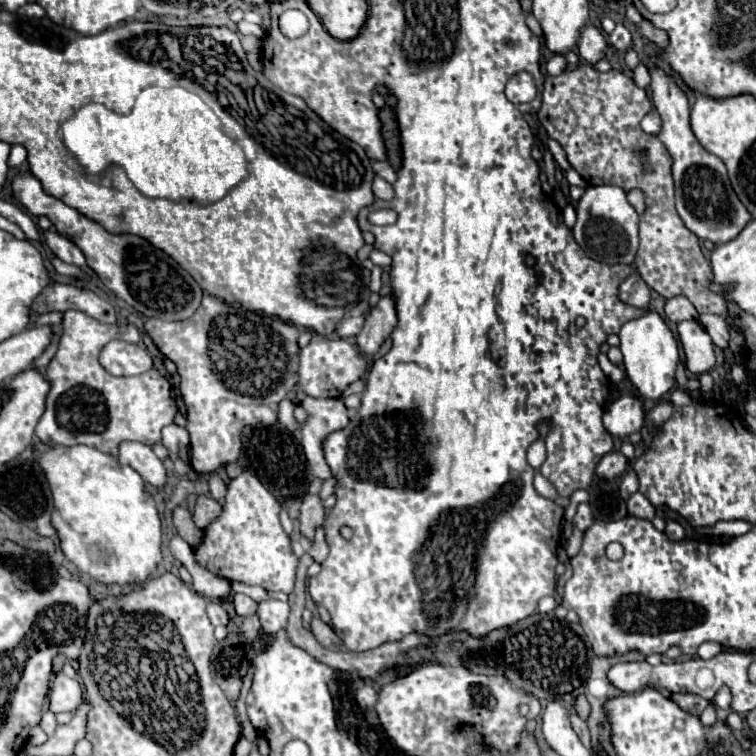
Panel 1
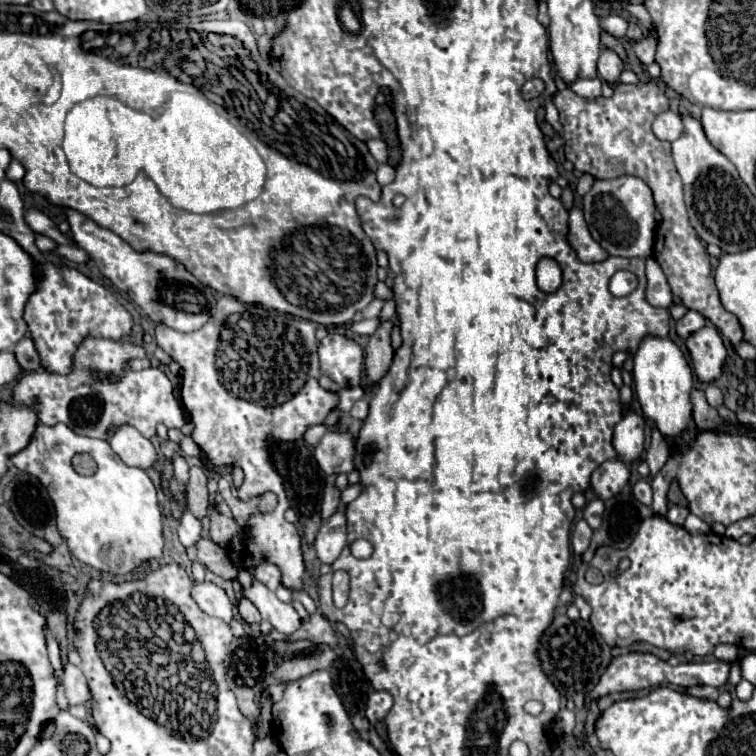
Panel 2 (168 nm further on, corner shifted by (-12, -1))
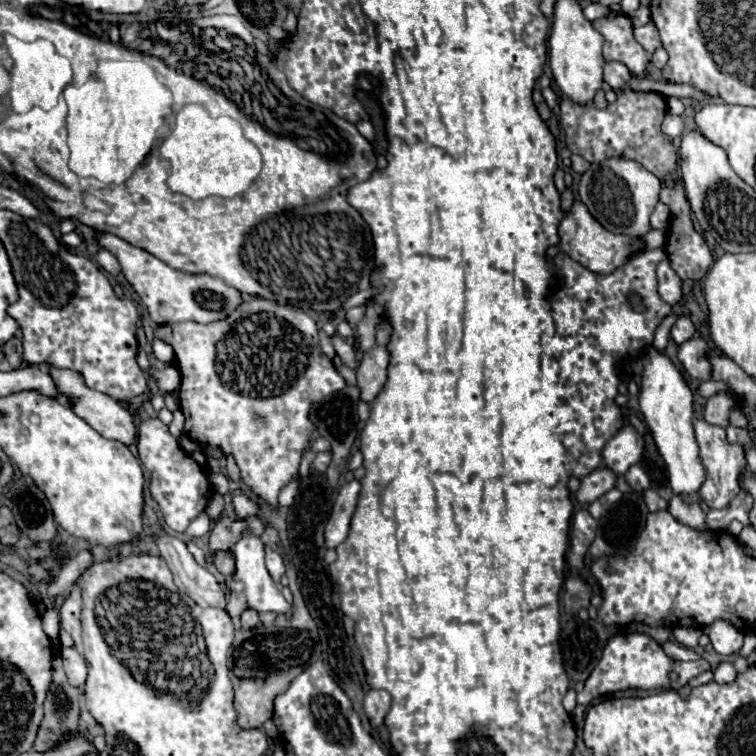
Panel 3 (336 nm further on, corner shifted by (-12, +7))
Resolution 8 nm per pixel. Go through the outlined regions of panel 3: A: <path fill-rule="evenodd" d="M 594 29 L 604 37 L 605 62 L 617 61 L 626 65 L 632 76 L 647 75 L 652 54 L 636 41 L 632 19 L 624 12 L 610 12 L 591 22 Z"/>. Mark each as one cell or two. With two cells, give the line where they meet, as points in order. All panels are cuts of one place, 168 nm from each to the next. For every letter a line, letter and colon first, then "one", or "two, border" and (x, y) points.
A: one

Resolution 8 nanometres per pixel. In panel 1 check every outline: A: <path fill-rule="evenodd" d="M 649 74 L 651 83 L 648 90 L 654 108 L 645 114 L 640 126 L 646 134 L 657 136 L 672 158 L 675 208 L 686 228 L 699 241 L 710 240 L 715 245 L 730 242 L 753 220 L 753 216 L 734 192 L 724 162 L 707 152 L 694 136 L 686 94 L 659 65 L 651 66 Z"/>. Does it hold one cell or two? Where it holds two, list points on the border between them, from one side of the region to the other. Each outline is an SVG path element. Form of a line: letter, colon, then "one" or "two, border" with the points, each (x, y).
A: two, border (655, 108), (662, 122), (657, 135)

